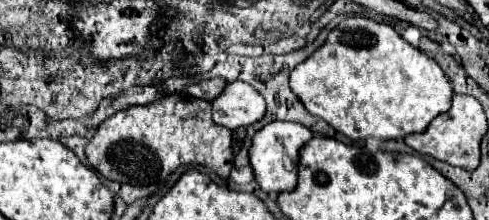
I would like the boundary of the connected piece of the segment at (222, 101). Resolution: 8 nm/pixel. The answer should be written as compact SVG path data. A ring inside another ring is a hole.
M245 81L227 83L211 101L213 121L227 129L247 127L265 115L265 99Z

